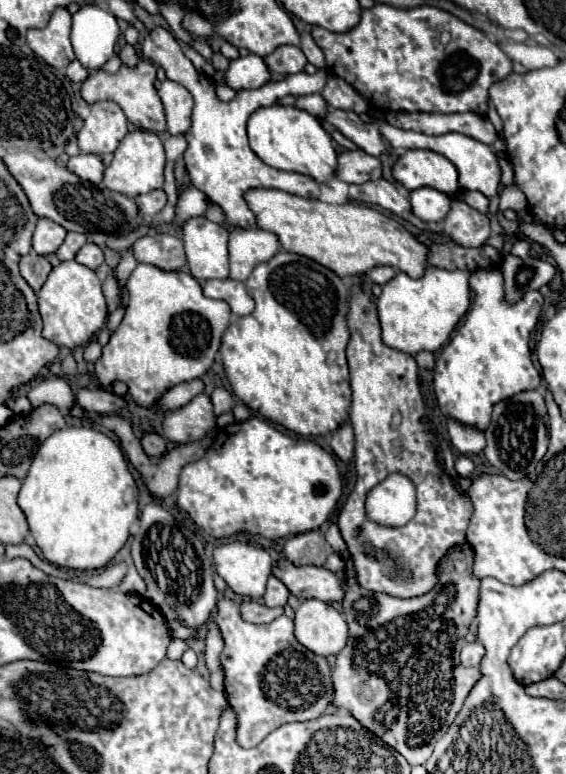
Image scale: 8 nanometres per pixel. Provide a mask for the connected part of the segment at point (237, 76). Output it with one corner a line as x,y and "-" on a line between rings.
249,53
245,57
235,59
235,63
229,63
223,79
235,91
257,89
269,81
269,69
265,67
261,57

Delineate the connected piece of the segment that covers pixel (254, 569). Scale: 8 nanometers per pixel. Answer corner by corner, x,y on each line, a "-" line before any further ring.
241,541
221,543
213,549
213,559
217,573
235,593
255,599
263,597
273,565
265,549

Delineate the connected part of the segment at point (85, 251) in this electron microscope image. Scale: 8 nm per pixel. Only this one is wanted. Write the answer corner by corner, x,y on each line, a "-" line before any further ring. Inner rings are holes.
85,243
77,255
75,255
75,261
89,267
89,269
97,269
101,263
103,263
103,251
95,245
95,243

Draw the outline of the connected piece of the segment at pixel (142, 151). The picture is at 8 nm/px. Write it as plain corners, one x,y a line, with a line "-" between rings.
137,129
127,133
125,139
119,143
111,165
105,169
103,183
111,191
123,193
127,197
137,197
163,187
163,167
165,167
165,151
161,139
151,131

